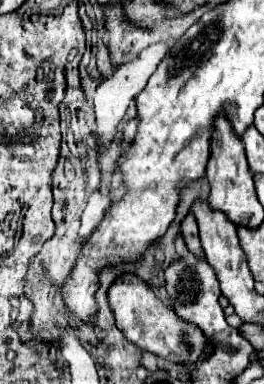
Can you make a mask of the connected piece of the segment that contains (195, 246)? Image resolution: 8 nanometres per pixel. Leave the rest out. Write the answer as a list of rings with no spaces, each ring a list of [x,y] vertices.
[[[192,214],[182,222],[182,238],[184,238],[184,242],[186,242],[188,250],[190,250],[198,260],[202,260],[202,258],[204,258],[204,250],[202,250],[202,246],[200,246],[196,218],[194,218]]]

